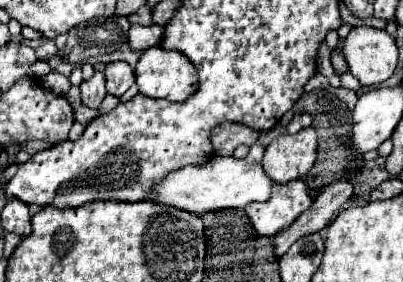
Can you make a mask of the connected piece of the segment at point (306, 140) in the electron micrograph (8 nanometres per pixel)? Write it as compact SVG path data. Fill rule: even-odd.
M306 127L296 135L280 135L266 147L264 171L276 183L304 177L316 163L316 131Z

